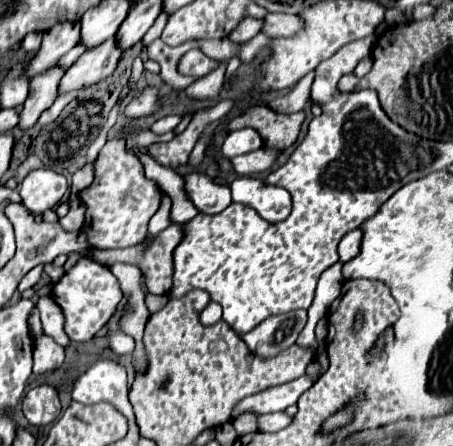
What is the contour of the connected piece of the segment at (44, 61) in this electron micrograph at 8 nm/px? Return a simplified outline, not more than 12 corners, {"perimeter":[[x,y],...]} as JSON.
{"perimeter":[[79,24],[45,32],[27,76],[55,66],[81,40]]}

